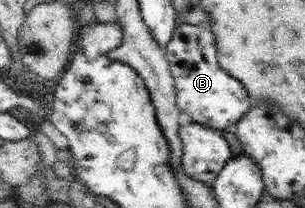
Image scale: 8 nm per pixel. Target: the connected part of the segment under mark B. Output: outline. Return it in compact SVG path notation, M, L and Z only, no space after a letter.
M189 23L177 25L169 45L163 51L171 67L171 76L175 80L176 106L180 113L187 113L192 121L219 131L233 130L236 123L250 110L253 101L238 80L219 68L219 60L216 56L217 42L211 27L197 27Z

